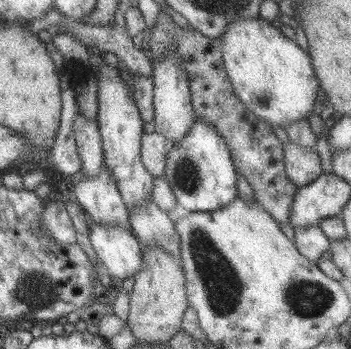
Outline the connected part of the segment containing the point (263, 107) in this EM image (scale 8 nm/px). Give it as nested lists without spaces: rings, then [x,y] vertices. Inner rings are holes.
[[[249,17],[229,23],[219,39],[222,44],[224,69],[231,82],[233,93],[261,123],[265,122],[269,128],[280,126],[284,129],[291,122],[301,120],[301,118],[307,119],[312,114],[320,86],[313,66],[311,66],[309,55],[302,51],[297,43],[287,39],[277,27],[273,27],[271,23],[260,17],[255,19]]]

